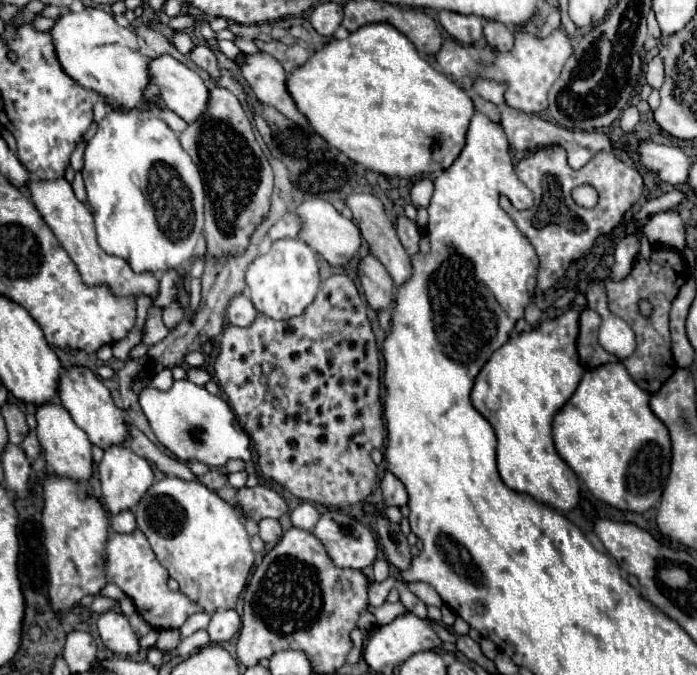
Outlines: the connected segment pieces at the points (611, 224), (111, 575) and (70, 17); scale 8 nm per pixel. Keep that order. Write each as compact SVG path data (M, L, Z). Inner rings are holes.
M551 145L538 149L530 157L522 159L514 167L518 179L534 193L534 205L526 211L516 209L508 197L500 197L500 207L512 217L522 235L532 243L538 259L538 289L550 289L560 277L564 277L566 269L572 261L590 253L594 241L602 231L612 231L624 213L640 199L644 183L640 173L620 161L610 151L598 151L582 169L574 171L568 165L566 151L560 145ZM578 185L590 185L598 193L598 203L592 209L582 209L572 199L572 189Z
M136 529L130 535L120 535L120 533L110 533L108 543L106 543L106 579L114 585L118 585L136 605L138 613L142 619L154 627L156 631L162 629L176 629L182 627L182 623L192 615L202 611L198 605L194 605L186 595L180 591L170 591L166 581L168 581L168 571L158 563L148 539L140 529Z
M86 7L80 13L64 13L50 33L62 69L84 89L96 91L120 111L152 107L144 97L144 89L152 81L148 73L150 59L140 53L136 33L128 27L120 27L110 13L98 7Z

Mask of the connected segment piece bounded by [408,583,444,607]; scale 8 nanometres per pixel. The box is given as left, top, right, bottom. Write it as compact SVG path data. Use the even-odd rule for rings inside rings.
M408 583L408 589L418 597L422 599L426 605L436 605L436 607L442 607L444 601L440 599L440 595L426 583Z

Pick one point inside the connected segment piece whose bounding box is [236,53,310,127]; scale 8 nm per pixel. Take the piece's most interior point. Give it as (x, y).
(266, 76)

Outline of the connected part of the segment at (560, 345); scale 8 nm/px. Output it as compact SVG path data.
M570 309L562 317L544 321L536 329L510 337L506 345L502 345L490 361L484 365L480 375L476 377L472 389L474 407L492 423L498 437L498 473L506 487L512 491L530 495L534 501L542 505L550 505L560 511L572 511L580 501L580 483L574 471L562 461L562 457L554 449L552 441L552 419L564 407L564 403L576 391L584 369L578 363L576 355L576 337L578 337L578 311Z

